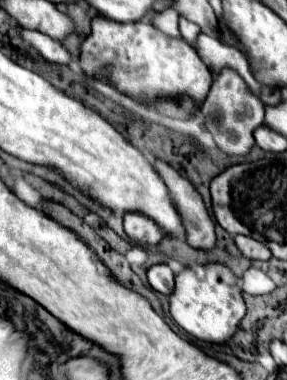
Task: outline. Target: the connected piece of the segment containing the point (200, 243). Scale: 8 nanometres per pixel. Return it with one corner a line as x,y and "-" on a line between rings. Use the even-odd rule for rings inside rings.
155,161
155,169
163,177
163,181
169,187
169,193
179,209
179,215
181,215
185,231
187,231
187,243
193,249
211,251
215,247
215,223
209,217
209,213
201,201
201,195
171,165
167,165
163,161

